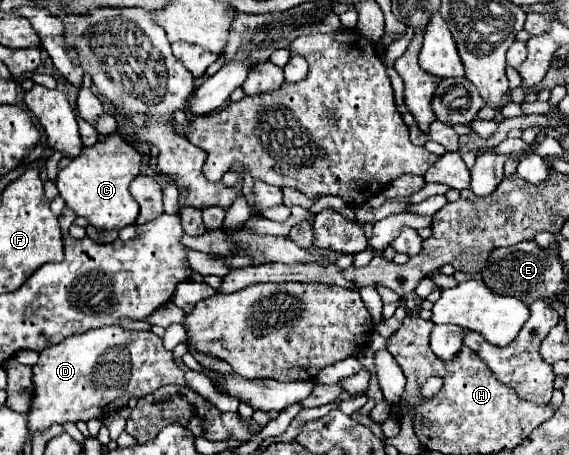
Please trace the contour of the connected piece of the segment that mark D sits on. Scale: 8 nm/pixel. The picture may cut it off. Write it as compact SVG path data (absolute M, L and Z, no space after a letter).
M104 325L90 329L82 335L66 337L58 345L50 345L40 353L38 363L34 369L34 409L30 409L28 425L30 431L46 429L54 423L66 423L66 421L88 421L90 417L108 417L112 411L122 409L128 405L130 397L144 397L148 393L154 393L158 387L174 383L182 385L184 373L176 367L172 353L164 349L162 339L156 337L152 331L128 331L116 325Z

